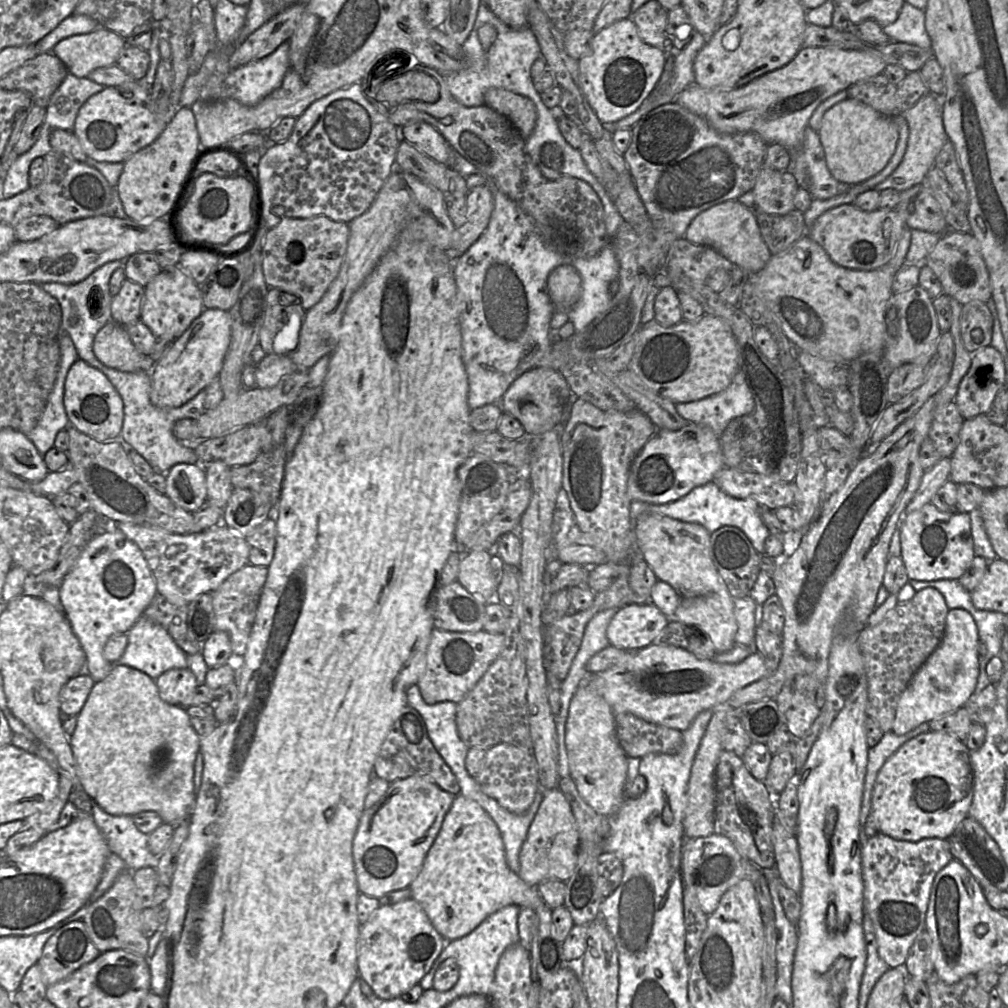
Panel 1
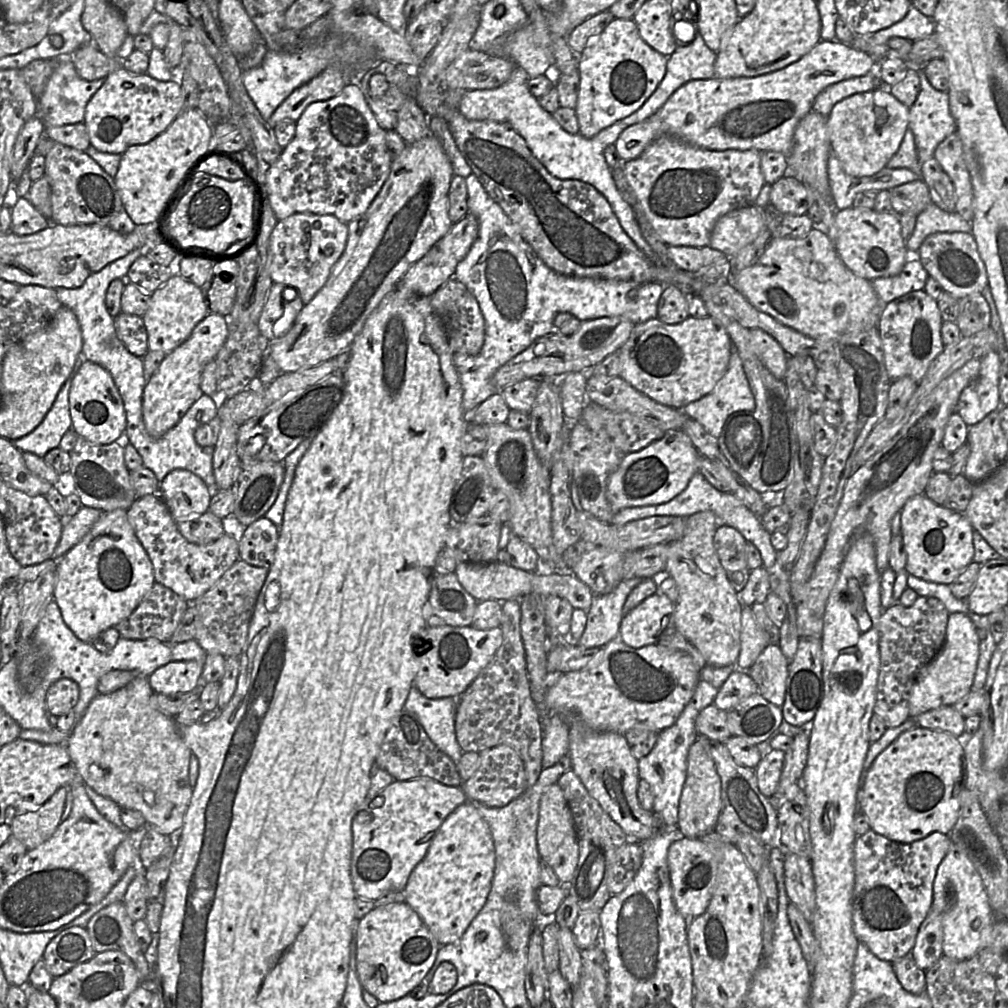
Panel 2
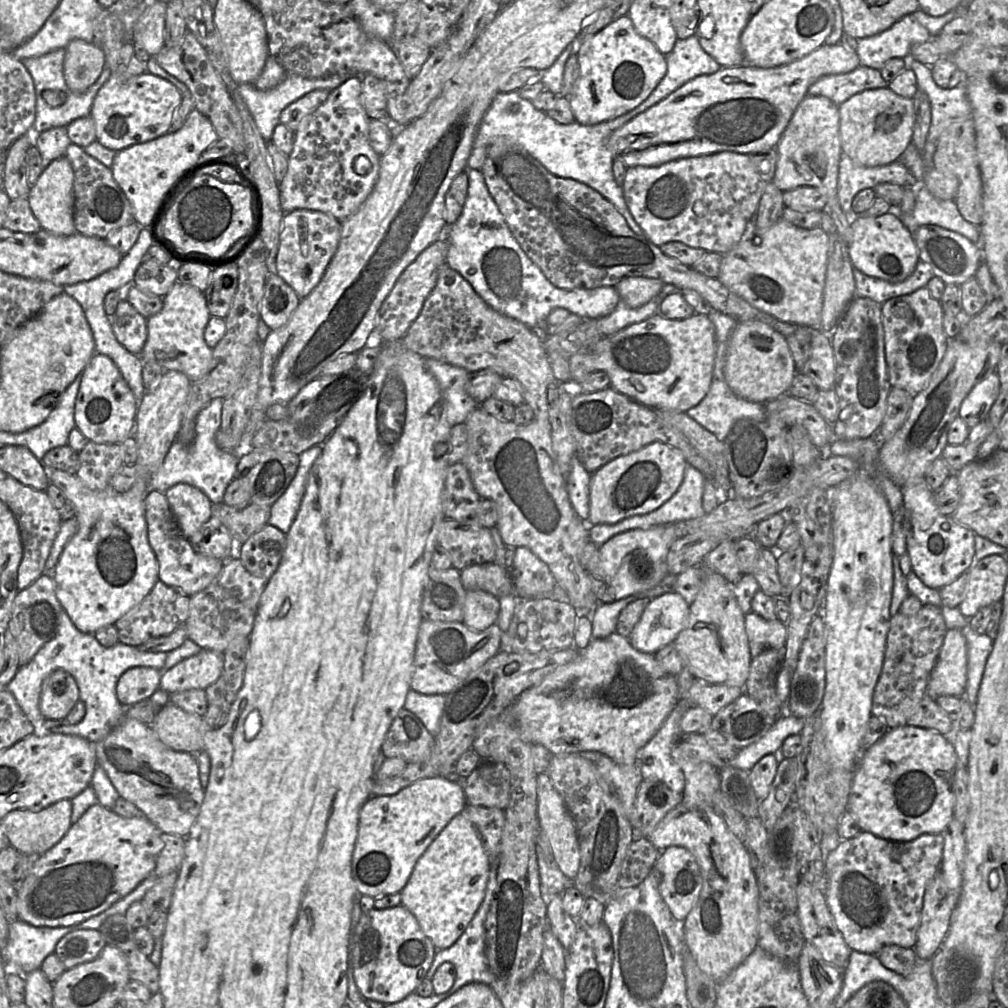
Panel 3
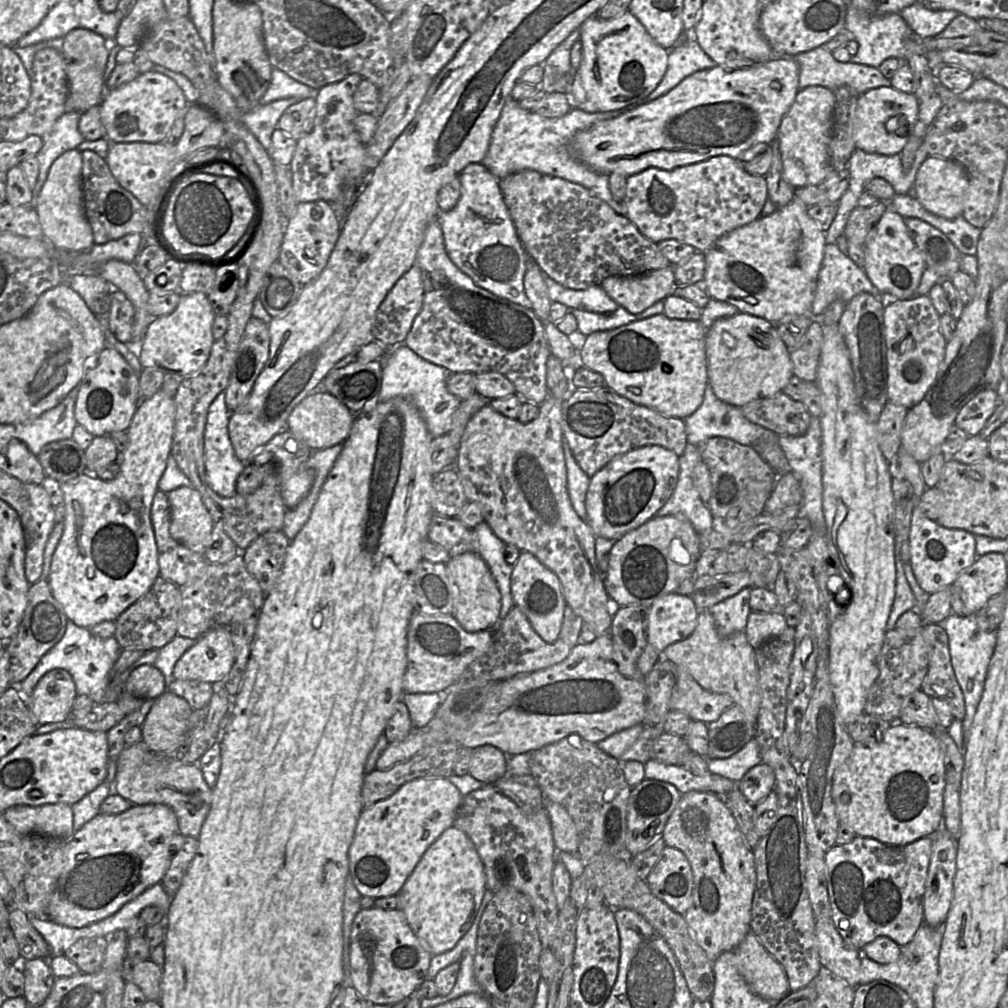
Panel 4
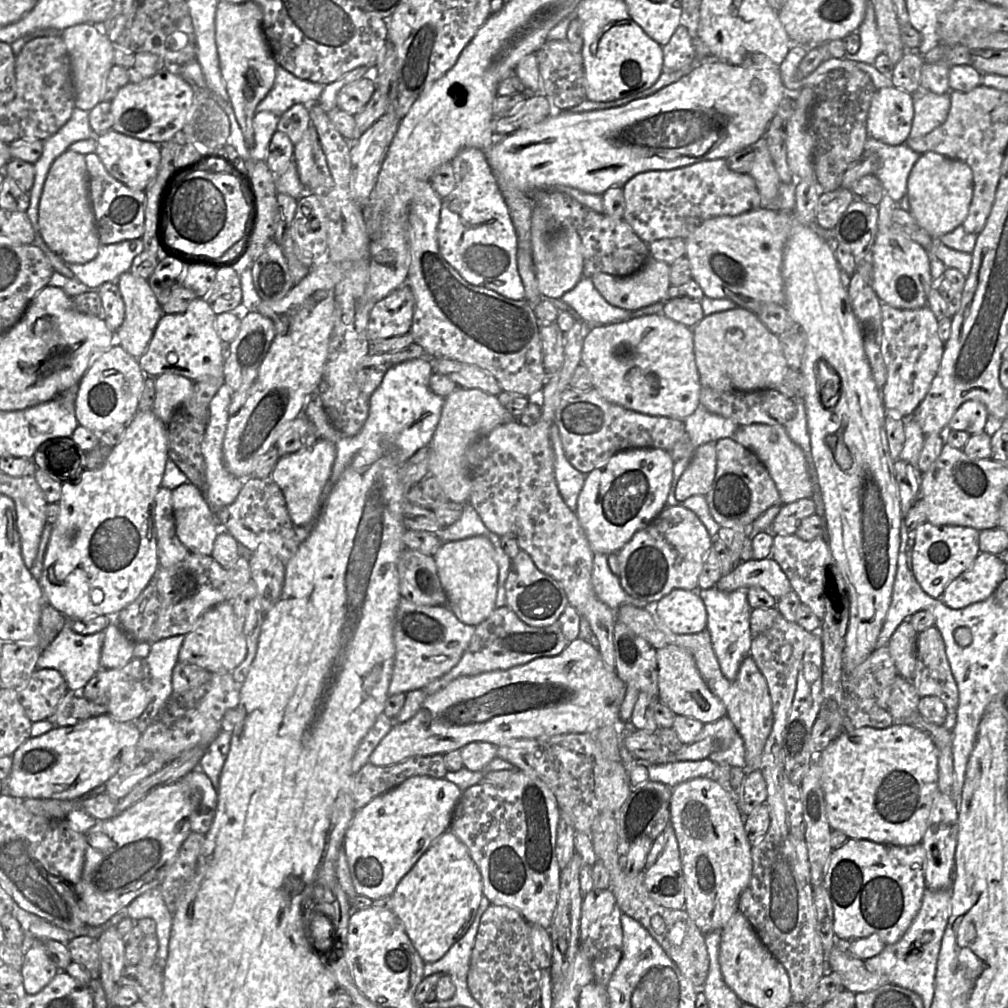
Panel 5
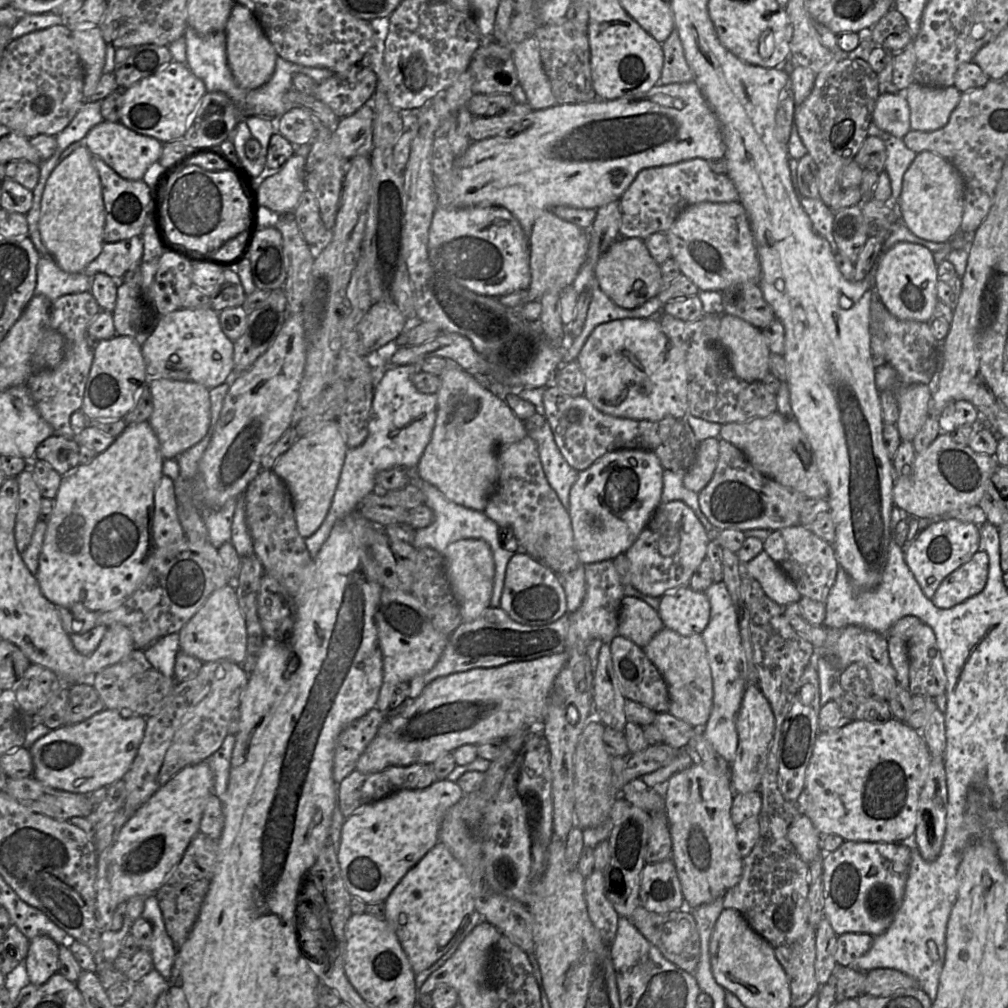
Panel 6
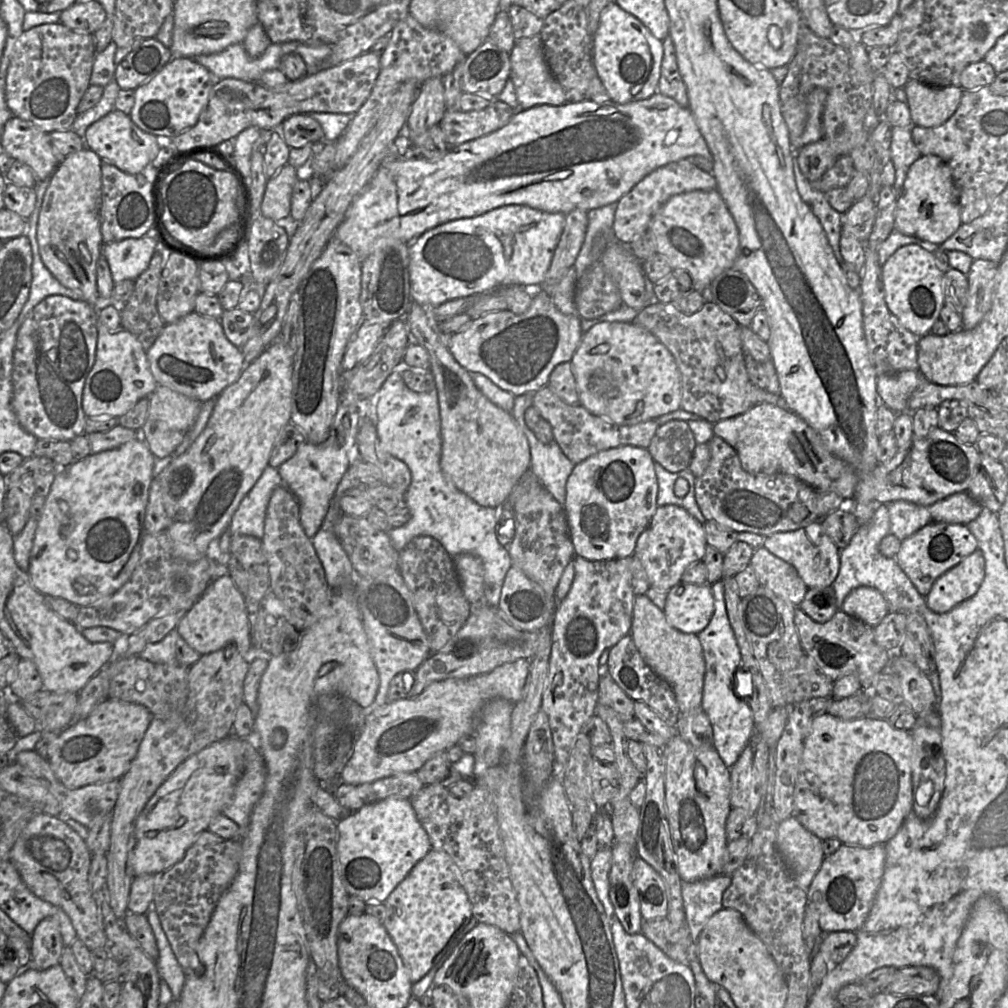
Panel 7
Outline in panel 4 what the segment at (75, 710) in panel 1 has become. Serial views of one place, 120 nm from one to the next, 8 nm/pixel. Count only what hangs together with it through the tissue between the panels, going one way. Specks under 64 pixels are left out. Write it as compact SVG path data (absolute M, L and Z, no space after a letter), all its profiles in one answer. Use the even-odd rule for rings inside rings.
M56 668L40 678L28 708L39 725L63 722L70 718L76 696L72 676L65 669Z

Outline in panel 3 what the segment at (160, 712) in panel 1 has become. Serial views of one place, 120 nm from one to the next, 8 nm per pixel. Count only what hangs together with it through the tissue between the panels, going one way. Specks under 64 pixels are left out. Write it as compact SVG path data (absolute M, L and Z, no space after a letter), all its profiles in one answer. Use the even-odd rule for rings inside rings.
M130 717L124 718L123 721L117 727L115 727L103 740L95 743L95 751L98 764L97 766L100 766L104 769L120 797L133 803L138 809L142 811L142 816L145 816L148 820L155 824L161 832L178 835L180 837L188 836L191 827L199 815L205 795L205 788L201 785L199 778L199 767L195 754L183 751L175 751L167 747L159 740L157 734L149 724L142 723Z

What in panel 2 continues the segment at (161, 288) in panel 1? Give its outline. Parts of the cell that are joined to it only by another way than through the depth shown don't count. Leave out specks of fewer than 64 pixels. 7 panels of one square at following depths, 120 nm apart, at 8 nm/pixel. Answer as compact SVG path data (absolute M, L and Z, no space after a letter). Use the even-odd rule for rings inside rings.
M180 274L171 277L150 295L149 307L142 316L148 334L149 351L171 353L190 337L195 326L208 313L201 288Z

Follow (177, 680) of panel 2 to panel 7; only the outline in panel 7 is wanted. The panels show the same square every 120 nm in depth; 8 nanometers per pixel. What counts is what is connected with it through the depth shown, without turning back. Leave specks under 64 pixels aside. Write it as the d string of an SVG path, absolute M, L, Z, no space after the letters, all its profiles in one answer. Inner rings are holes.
M228 574L215 578L211 582L204 594L179 621L176 630L179 636L201 655L220 650L230 643L234 643L239 653L248 661L255 660L258 656L271 656L264 654L260 648L253 651L245 598Z

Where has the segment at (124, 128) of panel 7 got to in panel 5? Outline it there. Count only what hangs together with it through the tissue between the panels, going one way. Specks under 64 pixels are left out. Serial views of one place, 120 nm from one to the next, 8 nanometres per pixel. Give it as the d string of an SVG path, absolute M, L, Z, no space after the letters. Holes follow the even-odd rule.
M112 128L95 136L97 140L95 154L98 155L107 172L127 187L145 191L157 173L160 163L160 145L127 136Z

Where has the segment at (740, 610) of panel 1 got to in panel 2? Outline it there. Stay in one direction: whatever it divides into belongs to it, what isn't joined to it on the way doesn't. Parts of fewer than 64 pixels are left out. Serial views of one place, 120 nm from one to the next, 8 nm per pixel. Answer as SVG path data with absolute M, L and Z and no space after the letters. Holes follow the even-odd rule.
M743 606L741 613L741 648L736 662L736 668L740 670L748 670L771 644L771 637L758 625L751 607Z

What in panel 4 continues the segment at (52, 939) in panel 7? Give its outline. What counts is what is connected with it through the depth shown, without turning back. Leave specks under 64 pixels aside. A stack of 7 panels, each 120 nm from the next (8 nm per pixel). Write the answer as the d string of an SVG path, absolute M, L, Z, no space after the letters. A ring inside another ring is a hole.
M35 958L27 960L24 964L24 998L28 1005L40 1006L52 990L56 977L48 961Z

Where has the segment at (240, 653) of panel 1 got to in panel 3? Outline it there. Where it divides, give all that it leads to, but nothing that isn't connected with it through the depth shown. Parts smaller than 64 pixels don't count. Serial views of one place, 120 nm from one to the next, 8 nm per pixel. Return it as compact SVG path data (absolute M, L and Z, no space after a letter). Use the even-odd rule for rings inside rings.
M240 559L225 560L219 575L205 589L189 597L189 615L184 623L187 638L202 649L220 653L235 638L249 638L266 582L249 573Z

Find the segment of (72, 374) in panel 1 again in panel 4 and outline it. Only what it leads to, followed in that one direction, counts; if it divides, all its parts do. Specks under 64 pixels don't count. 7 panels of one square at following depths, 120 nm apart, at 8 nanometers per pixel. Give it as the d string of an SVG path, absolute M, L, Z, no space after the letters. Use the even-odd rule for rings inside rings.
M105 347L80 383L74 415L79 425L94 437L127 431L141 401L139 373L116 350Z

